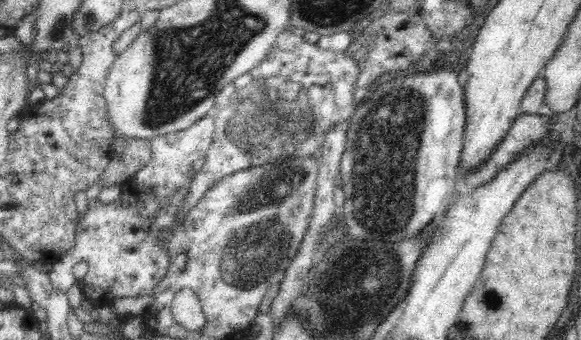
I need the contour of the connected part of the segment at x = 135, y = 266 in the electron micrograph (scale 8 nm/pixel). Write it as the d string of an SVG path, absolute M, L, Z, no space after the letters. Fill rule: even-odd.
M205 113L199 117L193 125L185 127L181 131L171 131L165 135L153 135L149 137L151 159L139 171L136 171L135 179L125 181L119 199L109 204L104 204L98 198L89 200L87 211L83 216L78 216L74 222L76 243L68 253L65 253L48 273L55 290L67 292L75 282L73 266L83 260L88 263L87 274L82 278L82 292L95 306L110 305L115 297L139 297L149 296L155 285L165 276L169 267L167 254L168 245L162 247L158 241L161 231L174 225L175 216L178 215L179 205L183 203L189 183L193 179L191 167L198 159L205 158L211 145L214 134L214 116ZM153 199L159 203L156 209L153 207Z

